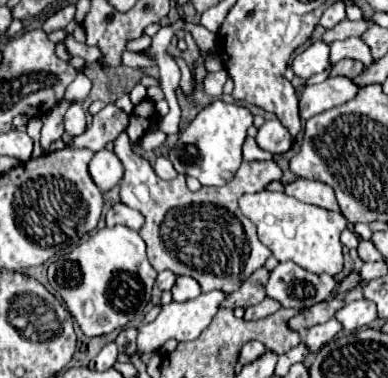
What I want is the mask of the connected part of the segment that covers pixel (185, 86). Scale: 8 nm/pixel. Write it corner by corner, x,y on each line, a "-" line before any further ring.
175,57
175,61
179,63
181,73
183,73
183,77
181,77
181,91
183,91
183,95
185,95
185,97
189,97
189,95
191,95
191,91
193,91
193,85
191,85
191,71
189,71
187,63
183,61
183,57

